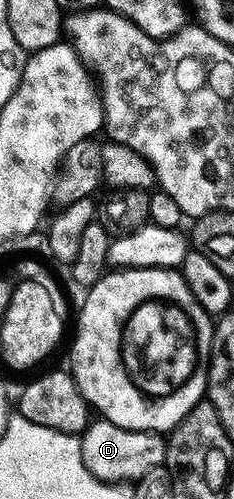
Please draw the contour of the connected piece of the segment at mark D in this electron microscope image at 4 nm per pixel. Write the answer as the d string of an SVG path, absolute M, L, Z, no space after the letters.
M106 420L95 421L81 435L81 456L85 466L104 482L138 480L145 476L145 472L149 472L149 468L157 468L166 463L167 438L162 433L126 430Z

